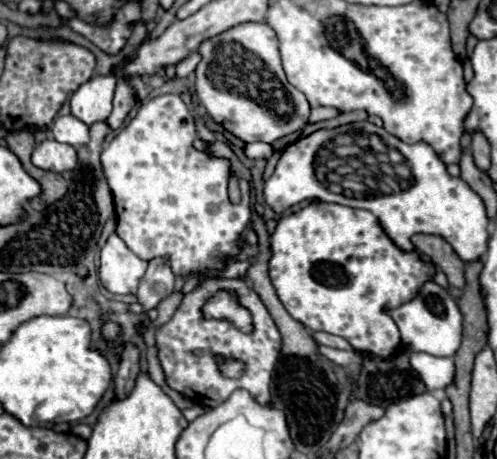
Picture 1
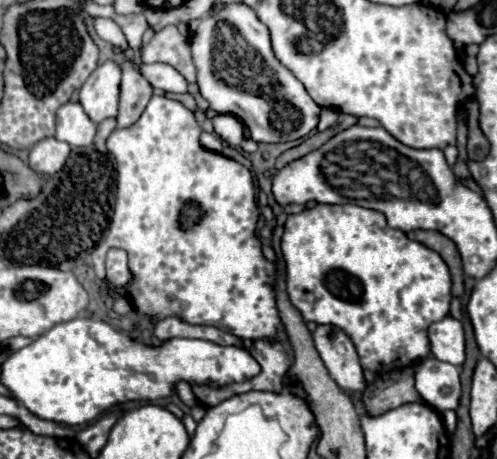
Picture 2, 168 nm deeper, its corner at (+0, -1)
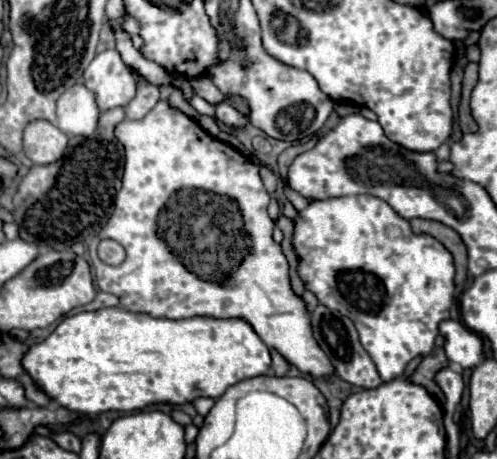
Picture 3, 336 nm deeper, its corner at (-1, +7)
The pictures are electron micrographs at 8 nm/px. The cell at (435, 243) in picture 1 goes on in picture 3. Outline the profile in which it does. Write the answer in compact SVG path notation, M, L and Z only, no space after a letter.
M421 218L411 220L411 228L413 228L413 232L417 232L417 234L421 234L421 232L423 232L423 234L429 234L429 236L433 236L433 238L437 238L439 242L445 244L445 248L453 254L453 260L455 260L455 268L457 268L455 282L457 282L457 284L463 284L465 278L467 278L467 248L465 248L465 244L463 244L461 236L459 236L453 228L449 228L449 226L441 224L441 222L421 220Z

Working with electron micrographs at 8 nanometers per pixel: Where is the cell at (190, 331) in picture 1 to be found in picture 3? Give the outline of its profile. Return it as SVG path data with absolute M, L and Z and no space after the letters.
M271 350L271 354L273 354L273 370L275 370L275 374L277 376L285 376L287 370L289 370L287 360L279 352L275 352L275 350Z

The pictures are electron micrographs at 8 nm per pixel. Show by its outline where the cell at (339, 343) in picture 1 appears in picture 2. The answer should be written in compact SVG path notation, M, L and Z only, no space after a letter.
M318 326L314 330L314 344L330 376L342 390L354 392L366 388L356 348L340 328Z

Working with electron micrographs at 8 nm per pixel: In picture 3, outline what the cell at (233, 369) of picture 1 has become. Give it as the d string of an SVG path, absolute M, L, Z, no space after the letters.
M103 308L103 310L95 310L95 312L79 312L75 316L61 320L61 324L55 328L55 332L51 332L41 344L33 344L29 348L29 352L23 356L23 368L37 382L37 386L45 394L49 394L57 404L61 404L63 408L67 408L71 412L79 412L79 414L101 414L101 412L109 412L109 410L131 412L131 410L141 410L151 404L183 406L183 404L191 404L195 398L201 398L201 396L217 400L229 386L233 386L245 378L255 378L255 376L267 374L267 370L271 368L271 352L269 352L267 344L257 336L257 332L253 332L253 326L241 318L217 320L217 318L209 318L209 316L193 316L193 318L169 320L169 318L153 318L145 312L129 312L125 308Z

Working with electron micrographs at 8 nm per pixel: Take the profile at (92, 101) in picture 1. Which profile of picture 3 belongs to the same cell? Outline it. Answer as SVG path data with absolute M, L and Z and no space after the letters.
M105 50L97 54L87 66L83 78L85 86L95 92L101 112L115 106L127 106L137 90L135 78L123 64L117 50Z

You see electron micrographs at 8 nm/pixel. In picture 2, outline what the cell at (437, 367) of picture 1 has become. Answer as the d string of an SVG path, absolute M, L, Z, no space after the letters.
M316 204L314 208L306 208L300 214L290 214L288 220L286 220L286 224L284 224L284 234L282 234L280 246L282 246L282 256L284 256L284 262L286 262L286 292L288 292L288 298L290 298L292 306L304 316L304 322L332 324L332 326L344 328L344 332L348 332L350 340L356 346L356 352L360 356L362 368L366 368L366 370L374 370L374 372L382 374L382 372L390 372L390 370L396 370L396 368L410 366L414 362L414 380L416 380L416 390L420 392L420 396L430 406L434 406L440 412L454 410L458 406L458 398L460 398L460 370L458 370L458 366L442 362L442 360L436 360L434 356L428 356L430 350L428 350L426 328L428 328L430 322L436 322L436 320L442 320L444 316L448 316L450 300L452 300L452 294L450 294L450 286L452 286L450 284L450 272L448 272L448 266L444 264L444 260L440 258L438 252L432 252L430 248L424 248L420 242L410 240L402 230L388 228L386 218L384 218L382 212L360 208L356 204L342 204L342 206Z

